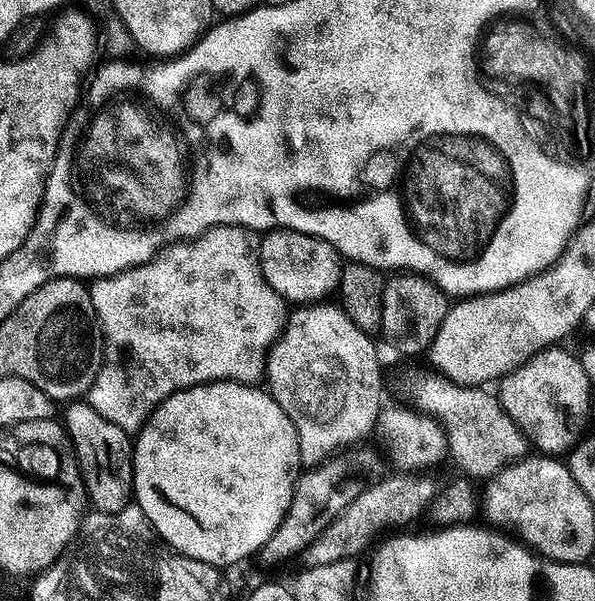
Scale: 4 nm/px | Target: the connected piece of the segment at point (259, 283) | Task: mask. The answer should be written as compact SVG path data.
M216 226L197 239L171 247L166 253L154 258L151 262L135 266L133 270L124 270L123 273L113 275L111 278L97 278L91 283L92 303L96 309L96 315L100 317L100 330L102 331L102 365L96 371L96 379L87 392L86 401L99 414L106 416L106 420L110 420L110 424L118 424L118 428L136 432L154 413L156 407L163 404L174 392L191 386L203 386L206 382L256 384L259 383L259 378L261 381L265 377L269 347L283 332L290 310L284 298L278 296L278 292L274 292L274 288L270 288L270 284L266 284L266 276L262 276L260 239L261 235L257 231L249 230L246 226Z

